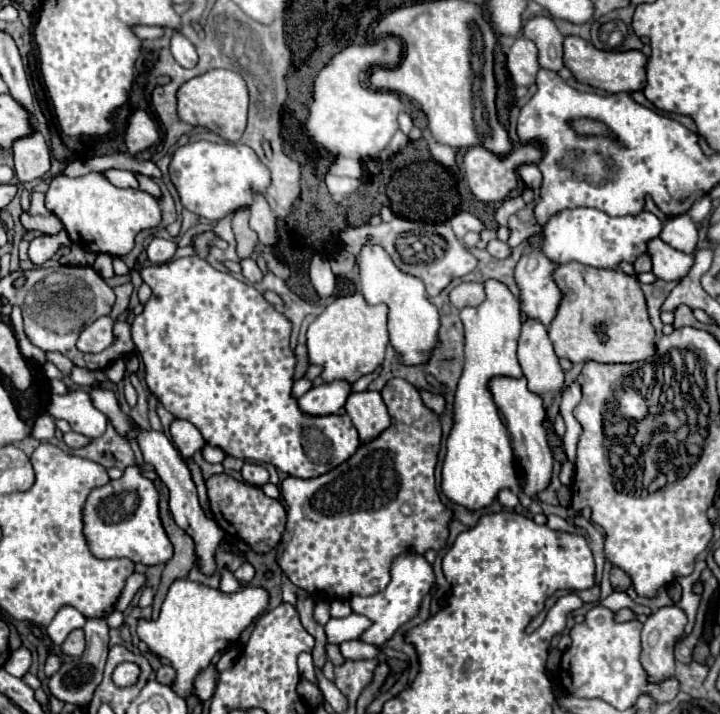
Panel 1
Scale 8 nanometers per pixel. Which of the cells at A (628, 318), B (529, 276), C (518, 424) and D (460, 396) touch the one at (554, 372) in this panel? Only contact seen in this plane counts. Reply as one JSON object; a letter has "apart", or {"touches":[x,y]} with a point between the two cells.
{"A":{"touches":[551,343]},"B":{"touches":[537,320]},"C":{"touches":[534,393]},"D":{"touches":[516,349]}}

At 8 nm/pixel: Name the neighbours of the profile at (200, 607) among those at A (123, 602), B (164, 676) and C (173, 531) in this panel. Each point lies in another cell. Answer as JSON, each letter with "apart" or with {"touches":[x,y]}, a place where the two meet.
{"A":"apart","B":{"touches":[175,673]},"C":{"touches":[165,596]}}

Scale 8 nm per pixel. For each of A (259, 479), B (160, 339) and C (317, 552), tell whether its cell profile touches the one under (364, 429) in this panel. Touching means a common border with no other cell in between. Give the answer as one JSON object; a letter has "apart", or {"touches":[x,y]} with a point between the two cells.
{"A":"apart","B":{"touches":[354,427]},"C":{"touches":[389,416]}}

